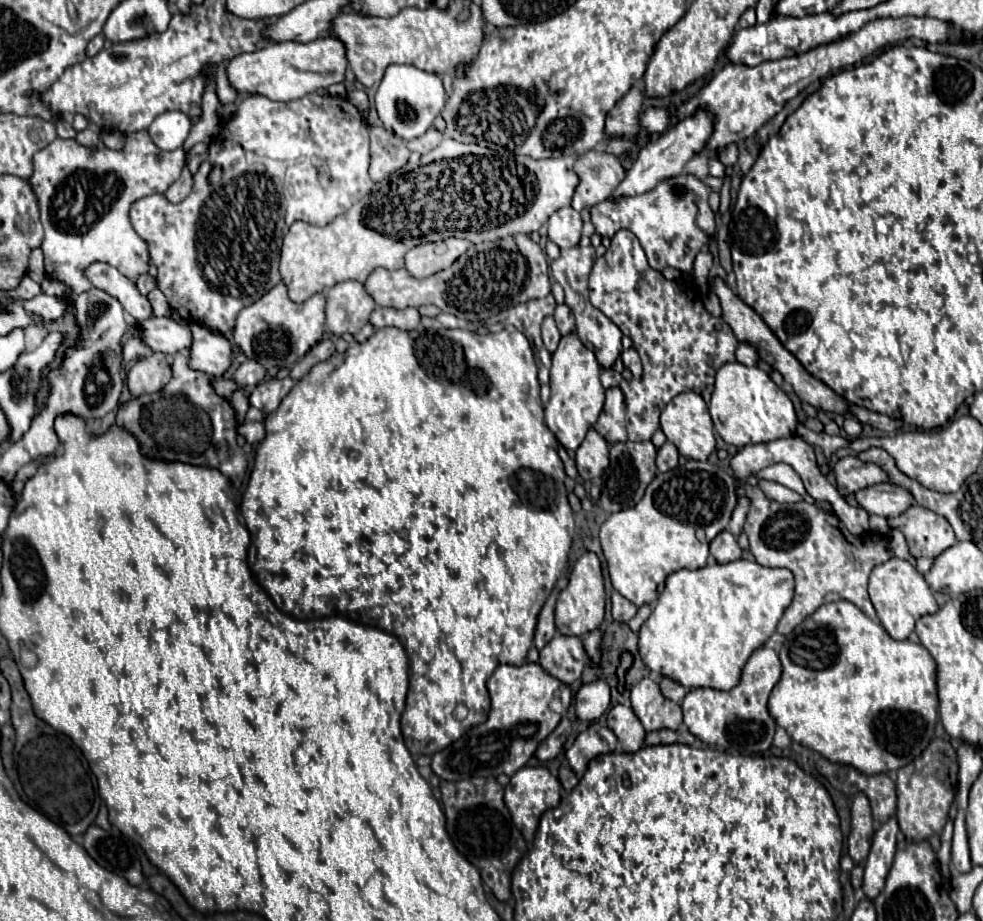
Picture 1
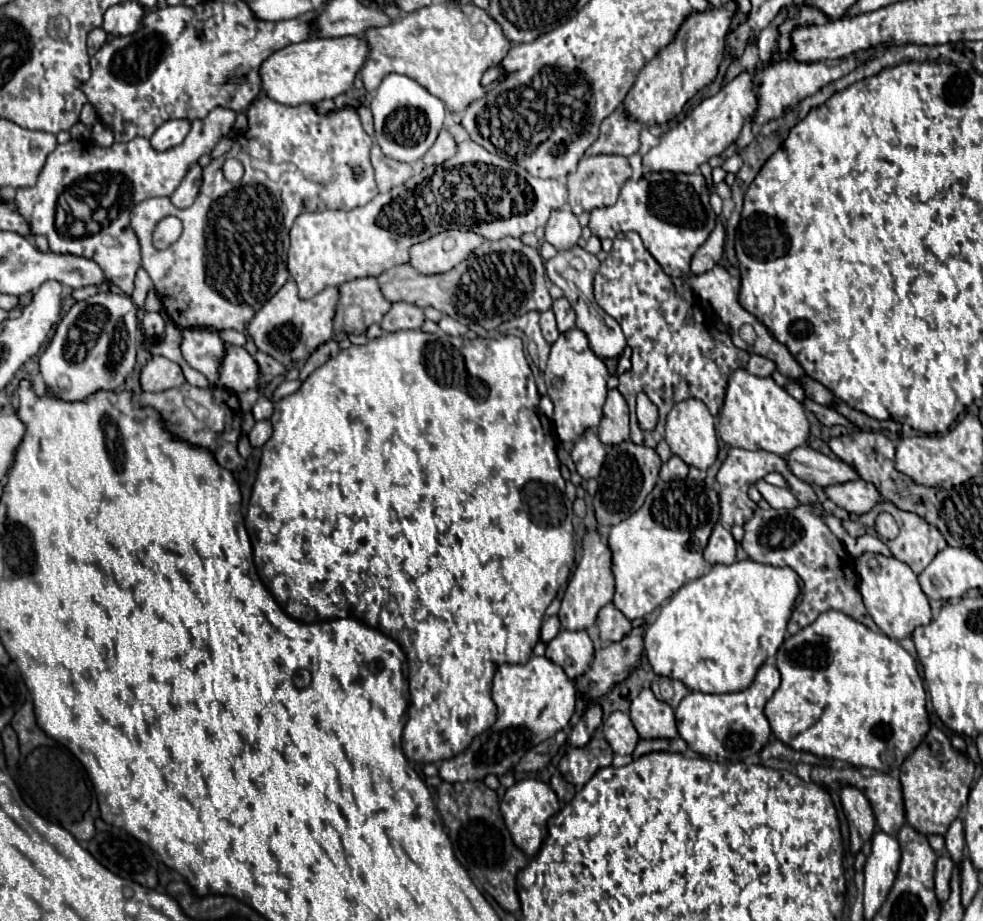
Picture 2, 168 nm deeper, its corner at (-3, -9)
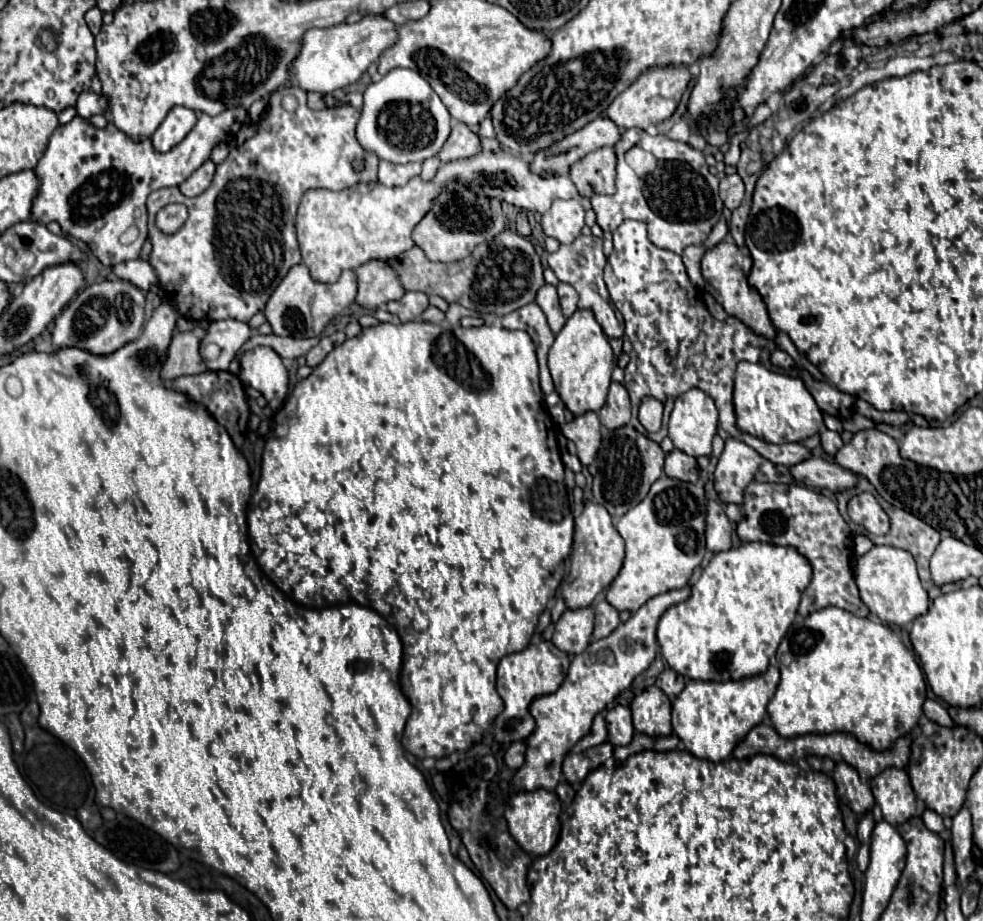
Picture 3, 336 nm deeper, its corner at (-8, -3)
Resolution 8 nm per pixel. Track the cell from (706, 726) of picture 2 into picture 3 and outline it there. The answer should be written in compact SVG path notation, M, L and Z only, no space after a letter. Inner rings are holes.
M771 665L765 673L739 681L687 681L681 697L671 707L673 733L685 743L685 749L707 761L723 761L747 731L763 721L767 703L779 685L779 669Z

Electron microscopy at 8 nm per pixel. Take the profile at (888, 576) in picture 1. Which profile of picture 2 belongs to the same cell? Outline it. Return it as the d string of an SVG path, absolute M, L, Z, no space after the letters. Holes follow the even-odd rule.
M862 553L856 561L864 605L884 635L900 641L910 637L916 627L932 621L928 597L920 589L916 573L906 563L898 561L896 557L884 557L876 553Z

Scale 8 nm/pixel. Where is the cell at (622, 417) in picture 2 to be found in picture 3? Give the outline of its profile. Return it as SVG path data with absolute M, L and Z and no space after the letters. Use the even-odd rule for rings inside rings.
M611 383L609 387L609 395L605 405L601 407L601 411L597 413L599 421L607 427L607 429L617 429L629 423L631 419L631 401L629 401L629 393L621 383Z

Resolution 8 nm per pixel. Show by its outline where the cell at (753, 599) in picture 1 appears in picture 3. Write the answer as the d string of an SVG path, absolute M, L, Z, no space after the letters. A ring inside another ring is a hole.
M761 541L741 543L739 547L715 553L691 587L691 597L669 607L659 619L657 641L667 665L687 679L729 681L765 673L783 635L793 623L805 583L811 581L811 565L797 549L769 545Z

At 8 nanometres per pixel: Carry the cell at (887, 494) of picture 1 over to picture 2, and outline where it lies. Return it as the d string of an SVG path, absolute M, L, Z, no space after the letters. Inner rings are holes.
M862 479L852 481L852 483L844 483L844 485L826 487L826 495L838 507L842 507L854 515L864 515L864 513L872 511L882 501L880 491L876 491L876 487L872 483L862 481Z

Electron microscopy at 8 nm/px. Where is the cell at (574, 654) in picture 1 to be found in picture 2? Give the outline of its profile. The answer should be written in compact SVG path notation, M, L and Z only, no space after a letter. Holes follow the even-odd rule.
M560 631L546 645L546 657L560 665L564 673L576 681L592 665L594 647L586 631Z

